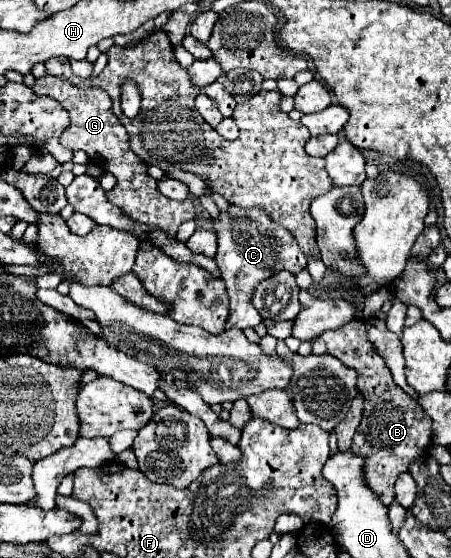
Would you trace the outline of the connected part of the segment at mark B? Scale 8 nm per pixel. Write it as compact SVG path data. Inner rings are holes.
M351 320L339 330L325 332L321 338L325 340L331 356L339 358L349 368L357 368L359 372L357 390L365 394L365 414L355 432L351 450L365 456L365 480L381 502L389 506L393 502L393 486L397 476L407 472L407 466L415 458L427 454L431 444L431 418L423 412L423 408L419 408L417 400L413 400L393 382L385 360L371 348L371 342L367 340L363 320Z

